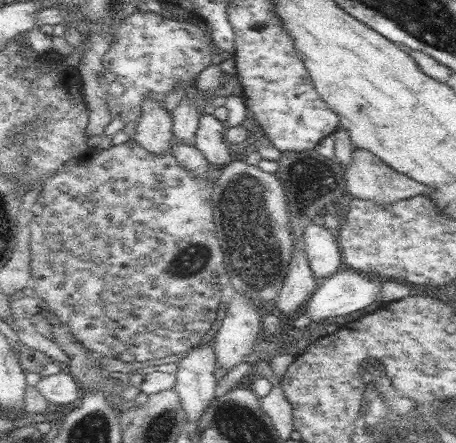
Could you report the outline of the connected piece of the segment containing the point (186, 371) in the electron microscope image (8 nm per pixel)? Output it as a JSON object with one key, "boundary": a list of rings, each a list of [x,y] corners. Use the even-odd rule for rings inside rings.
{"boundary":[[[204,344],[197,348],[198,349],[190,351],[190,353],[179,362],[175,373],[177,380],[174,387],[180,396],[180,401],[187,413],[188,421],[198,421],[200,417],[203,417],[207,405],[220,391],[217,385],[218,380],[214,378],[217,363],[216,355],[214,355],[214,344]]]}

